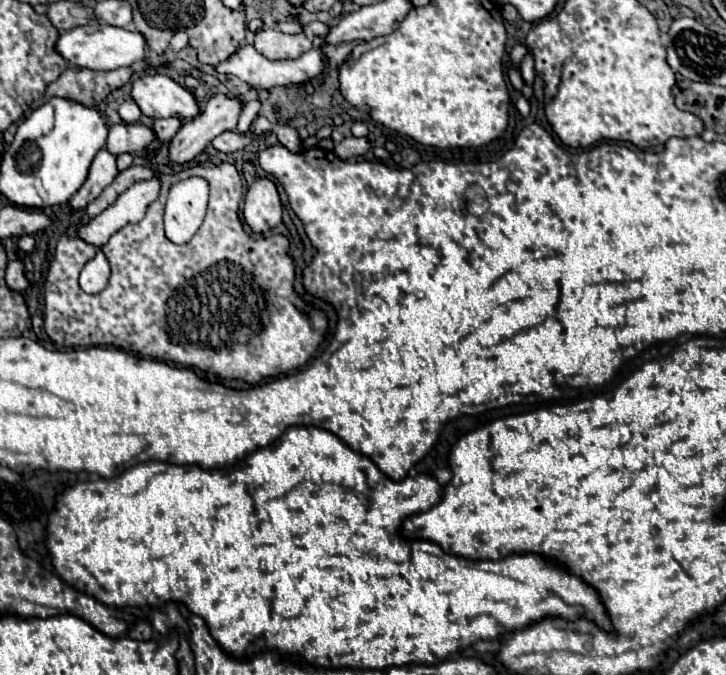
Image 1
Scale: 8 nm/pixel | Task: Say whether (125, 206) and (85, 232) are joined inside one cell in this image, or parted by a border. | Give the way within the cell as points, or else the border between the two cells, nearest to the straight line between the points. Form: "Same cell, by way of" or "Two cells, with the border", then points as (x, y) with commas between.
Same cell, by way of (105, 226)

